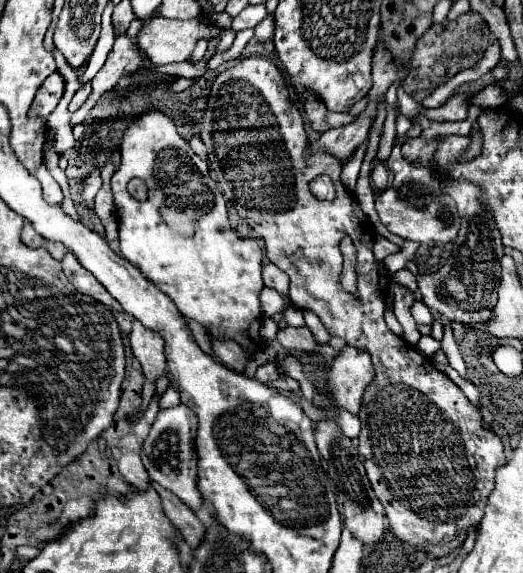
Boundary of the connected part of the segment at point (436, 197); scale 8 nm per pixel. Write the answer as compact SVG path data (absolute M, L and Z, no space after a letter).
M401 73L397 80L392 84L385 94L386 103L396 107L396 139L393 145L393 153L387 161L389 169L397 169L393 185L389 189L385 189L377 201L375 201L375 209L379 213L381 223L395 235L403 237L403 239L411 239L417 243L447 243L453 241L459 232L461 221L457 214L457 205L453 203L453 199L443 193L441 189L441 181L435 175L433 169L427 167L413 167L409 165L403 155L401 155L401 139L411 127L412 122L400 112L400 106L397 98L397 89L403 80L407 77L408 73Z

